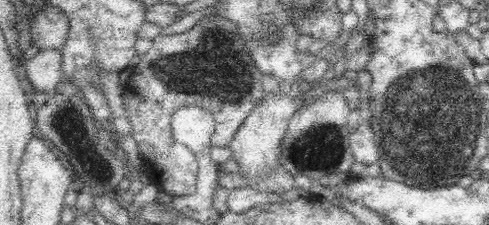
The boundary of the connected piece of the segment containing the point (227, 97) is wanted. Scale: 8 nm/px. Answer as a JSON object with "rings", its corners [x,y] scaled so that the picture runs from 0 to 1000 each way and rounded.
{"rings":[[[419,71],[411,80],[391,133],[368,156],[331,160],[327,151],[311,182],[309,218],[292,240],[282,293],[274,298],[272,329],[254,378],[252,462],[258,484],[258,524],[266,542],[266,578],[282,653],[282,684],[290,707],[294,796],[325,831],[352,871],[393,871],[401,853],[403,756],[401,702],[368,631],[354,618],[350,596],[348,524],[364,480],[380,471],[409,471],[436,507],[440,542],[431,640],[446,653],[470,653],[479,596],[499,551],[507,507],[540,427],[536,378],[538,333],[524,280],[511,276],[507,231],[499,231],[491,138],[474,93],[450,76]]]}

